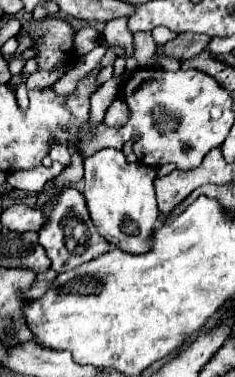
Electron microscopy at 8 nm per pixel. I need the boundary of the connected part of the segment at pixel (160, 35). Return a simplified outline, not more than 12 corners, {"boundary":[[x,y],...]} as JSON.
{"boundary":[[166,27],[152,31],[156,45],[164,45],[174,39],[176,33]]}

